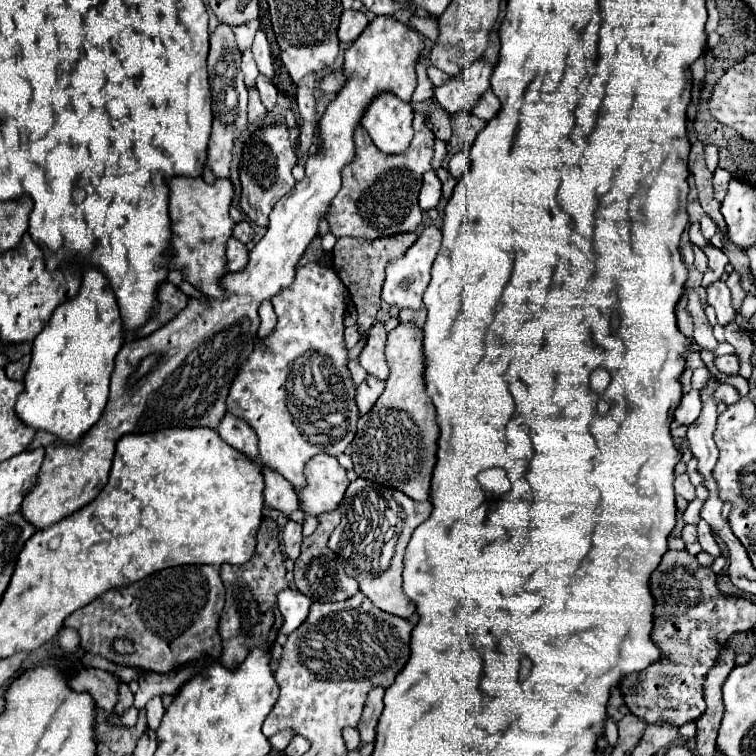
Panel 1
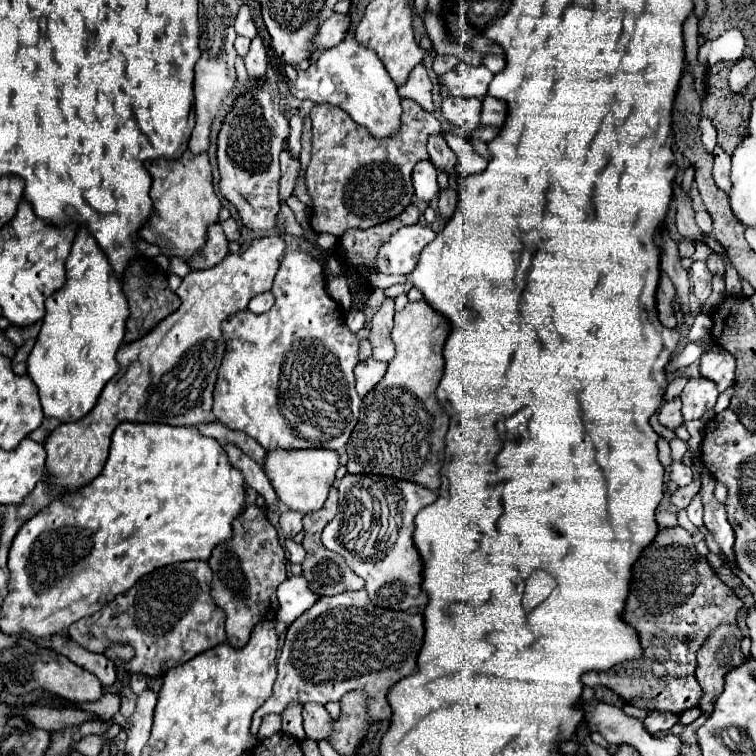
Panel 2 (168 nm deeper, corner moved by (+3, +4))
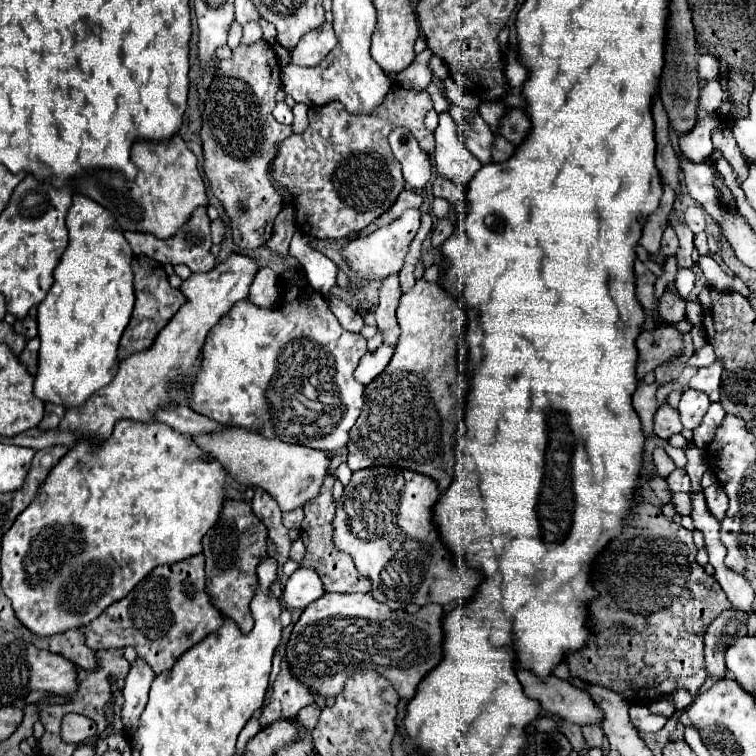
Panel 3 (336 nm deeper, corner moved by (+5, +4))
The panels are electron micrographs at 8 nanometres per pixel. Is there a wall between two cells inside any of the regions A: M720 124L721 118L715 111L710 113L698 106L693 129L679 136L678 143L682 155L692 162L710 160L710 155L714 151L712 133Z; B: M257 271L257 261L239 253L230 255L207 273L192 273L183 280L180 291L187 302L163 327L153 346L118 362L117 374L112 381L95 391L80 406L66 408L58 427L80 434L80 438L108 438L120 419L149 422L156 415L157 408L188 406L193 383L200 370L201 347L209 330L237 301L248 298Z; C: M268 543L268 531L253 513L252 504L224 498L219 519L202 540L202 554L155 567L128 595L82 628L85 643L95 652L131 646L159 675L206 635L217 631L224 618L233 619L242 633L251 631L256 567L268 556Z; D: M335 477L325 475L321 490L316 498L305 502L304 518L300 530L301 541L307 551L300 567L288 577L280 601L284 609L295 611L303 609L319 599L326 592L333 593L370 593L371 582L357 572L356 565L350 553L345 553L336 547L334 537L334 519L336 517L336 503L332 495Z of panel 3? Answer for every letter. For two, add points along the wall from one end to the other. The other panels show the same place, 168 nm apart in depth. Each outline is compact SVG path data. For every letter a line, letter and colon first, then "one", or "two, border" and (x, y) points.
A: one
B: one
C: two, border (202, 553), (206, 595), (224, 617)
D: two, border (300, 566), (310, 567), (318, 575), (325, 592)

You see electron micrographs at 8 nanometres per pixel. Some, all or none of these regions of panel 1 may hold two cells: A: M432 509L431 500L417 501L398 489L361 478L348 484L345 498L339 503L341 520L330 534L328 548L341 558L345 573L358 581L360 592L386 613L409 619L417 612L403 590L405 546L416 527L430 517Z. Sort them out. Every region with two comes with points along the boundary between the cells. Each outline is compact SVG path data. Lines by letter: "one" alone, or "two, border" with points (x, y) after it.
A: one

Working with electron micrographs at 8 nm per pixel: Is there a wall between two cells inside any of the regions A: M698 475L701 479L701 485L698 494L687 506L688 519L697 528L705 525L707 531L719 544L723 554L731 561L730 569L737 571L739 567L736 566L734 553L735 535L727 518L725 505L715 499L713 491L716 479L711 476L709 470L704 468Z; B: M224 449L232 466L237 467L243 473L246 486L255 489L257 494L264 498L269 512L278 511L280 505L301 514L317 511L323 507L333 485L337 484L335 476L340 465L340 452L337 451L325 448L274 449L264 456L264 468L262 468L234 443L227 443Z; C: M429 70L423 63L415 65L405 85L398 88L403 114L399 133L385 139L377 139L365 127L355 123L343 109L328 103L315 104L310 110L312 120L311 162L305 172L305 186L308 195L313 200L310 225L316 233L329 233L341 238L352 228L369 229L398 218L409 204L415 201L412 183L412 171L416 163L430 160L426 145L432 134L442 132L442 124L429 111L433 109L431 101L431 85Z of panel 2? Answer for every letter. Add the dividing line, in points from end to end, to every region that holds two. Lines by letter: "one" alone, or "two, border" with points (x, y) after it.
A: two, border (698, 493), (703, 508), (704, 524)
B: two, border (264, 468), (264, 473), (281, 504)
C: two, border (402, 98), (410, 98), (428, 111)

